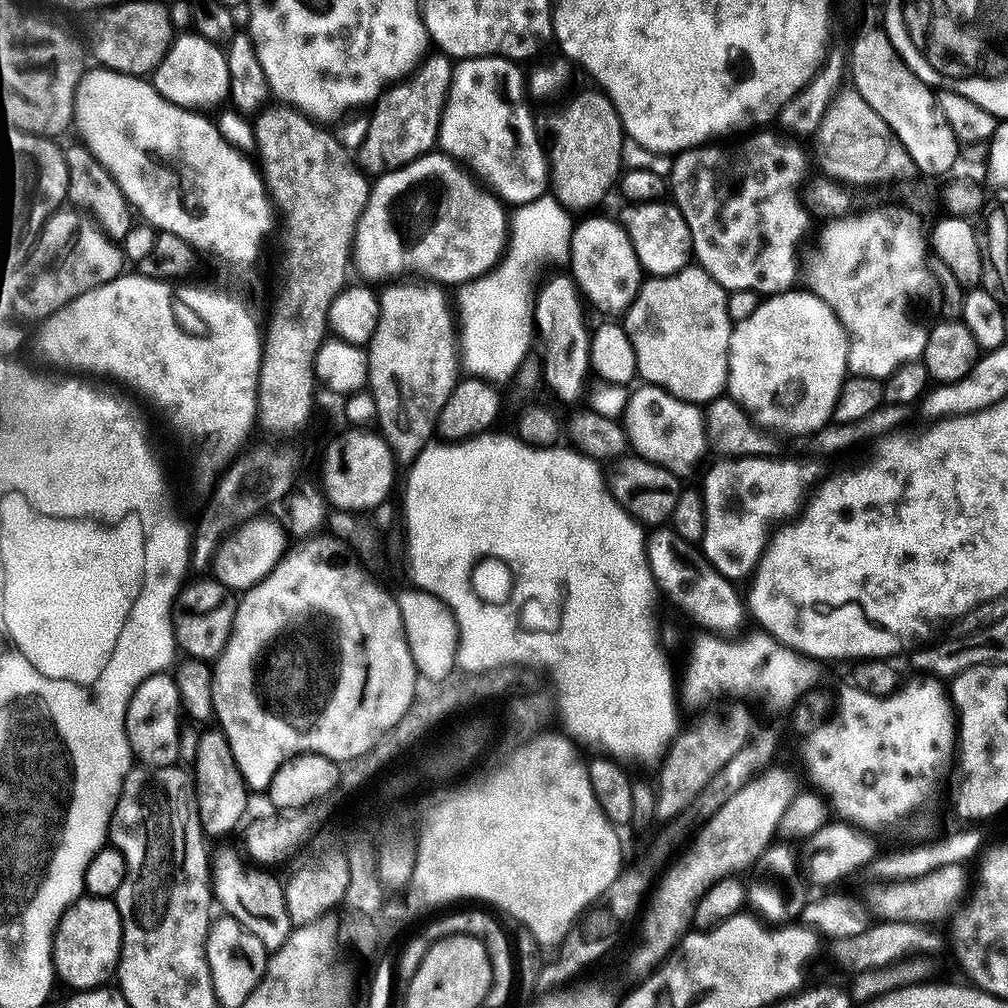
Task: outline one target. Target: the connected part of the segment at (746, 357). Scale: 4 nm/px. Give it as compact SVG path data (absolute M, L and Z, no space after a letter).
M805 290L805 292L796 291L778 292L775 296L761 299L760 305L756 307L754 314L750 314L750 318L735 321L732 333L730 334L730 342L728 343L728 387L726 392L737 404L741 404L748 411L749 416L761 427L775 430L780 434L785 434L784 432L806 432L805 434L813 434L832 420L832 411L838 402L840 388L844 385L844 381L849 375L848 332L842 326L839 318L834 314L834 310L830 310L827 302L822 298L818 298L815 292L811 290Z

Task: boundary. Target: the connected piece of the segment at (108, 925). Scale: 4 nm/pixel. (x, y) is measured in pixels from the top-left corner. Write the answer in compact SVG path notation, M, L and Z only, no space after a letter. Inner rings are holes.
M83 895L75 900L62 914L52 939L52 967L55 975L60 976L72 987L72 990L91 990L109 983L113 979L116 964L120 961L120 943L122 942L122 922L118 914L115 899L106 896Z

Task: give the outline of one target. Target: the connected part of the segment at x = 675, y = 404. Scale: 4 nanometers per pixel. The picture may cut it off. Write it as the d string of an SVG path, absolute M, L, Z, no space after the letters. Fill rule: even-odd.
M639 385L629 393L622 423L629 445L641 459L662 465L674 475L686 478L708 451L709 442L703 411L695 404L674 398L664 388Z

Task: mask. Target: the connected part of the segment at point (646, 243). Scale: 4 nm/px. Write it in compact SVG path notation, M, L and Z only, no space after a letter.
M648 200L645 204L628 204L625 209L622 215L624 229L634 246L634 254L638 254L641 269L649 277L669 276L689 267L693 259L690 226L686 226L686 218L682 218L675 204Z

